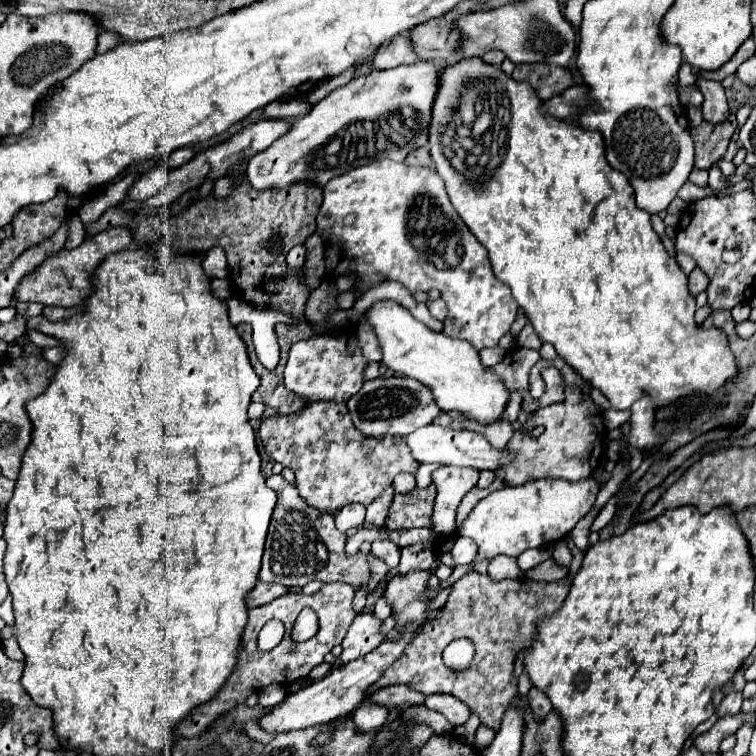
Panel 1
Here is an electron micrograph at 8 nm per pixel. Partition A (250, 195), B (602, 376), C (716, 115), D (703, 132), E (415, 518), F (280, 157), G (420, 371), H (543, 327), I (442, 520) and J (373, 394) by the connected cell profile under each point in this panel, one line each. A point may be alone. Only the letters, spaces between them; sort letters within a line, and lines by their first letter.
A
B H
C
D
E
F
G
I
J

